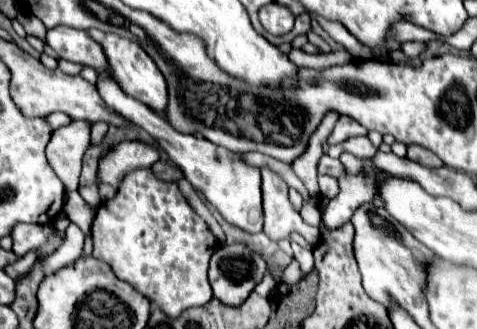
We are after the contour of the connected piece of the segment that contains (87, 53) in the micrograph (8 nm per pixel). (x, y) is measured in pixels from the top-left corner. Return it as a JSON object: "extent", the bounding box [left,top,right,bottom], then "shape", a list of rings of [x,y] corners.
{"extent":[46,25,108,71],"shape":[[[60,25],[60,27],[48,29],[46,43],[58,53],[60,59],[88,65],[96,71],[104,71],[104,65],[108,63],[100,45],[96,45],[96,41],[92,41],[92,37],[88,37],[86,31]]]}

